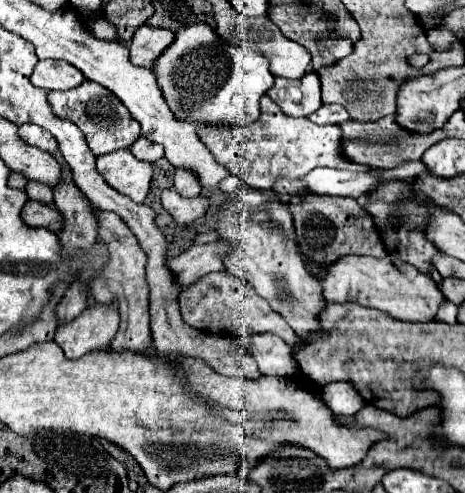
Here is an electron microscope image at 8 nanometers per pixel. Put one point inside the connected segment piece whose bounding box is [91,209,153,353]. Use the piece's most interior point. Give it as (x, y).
(123, 282)

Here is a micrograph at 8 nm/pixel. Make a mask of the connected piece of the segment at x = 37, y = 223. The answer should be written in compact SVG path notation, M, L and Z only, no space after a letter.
M29 199L23 207L23 219L31 227L47 227L55 233L63 229L63 215L53 203L41 203Z

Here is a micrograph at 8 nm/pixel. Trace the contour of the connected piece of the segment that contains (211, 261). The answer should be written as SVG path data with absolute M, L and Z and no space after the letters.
M227 241L193 245L181 255L171 257L167 265L175 273L179 285L187 287L211 271L225 271L223 259L227 257L227 253L231 253L231 245L227 245Z

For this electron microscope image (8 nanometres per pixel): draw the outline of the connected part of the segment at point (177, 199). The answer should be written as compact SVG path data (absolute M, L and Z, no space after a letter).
M165 189L161 193L161 203L171 213L175 225L181 229L193 225L199 217L207 213L207 207L209 207L209 201L203 195L195 199L185 199L175 189Z

